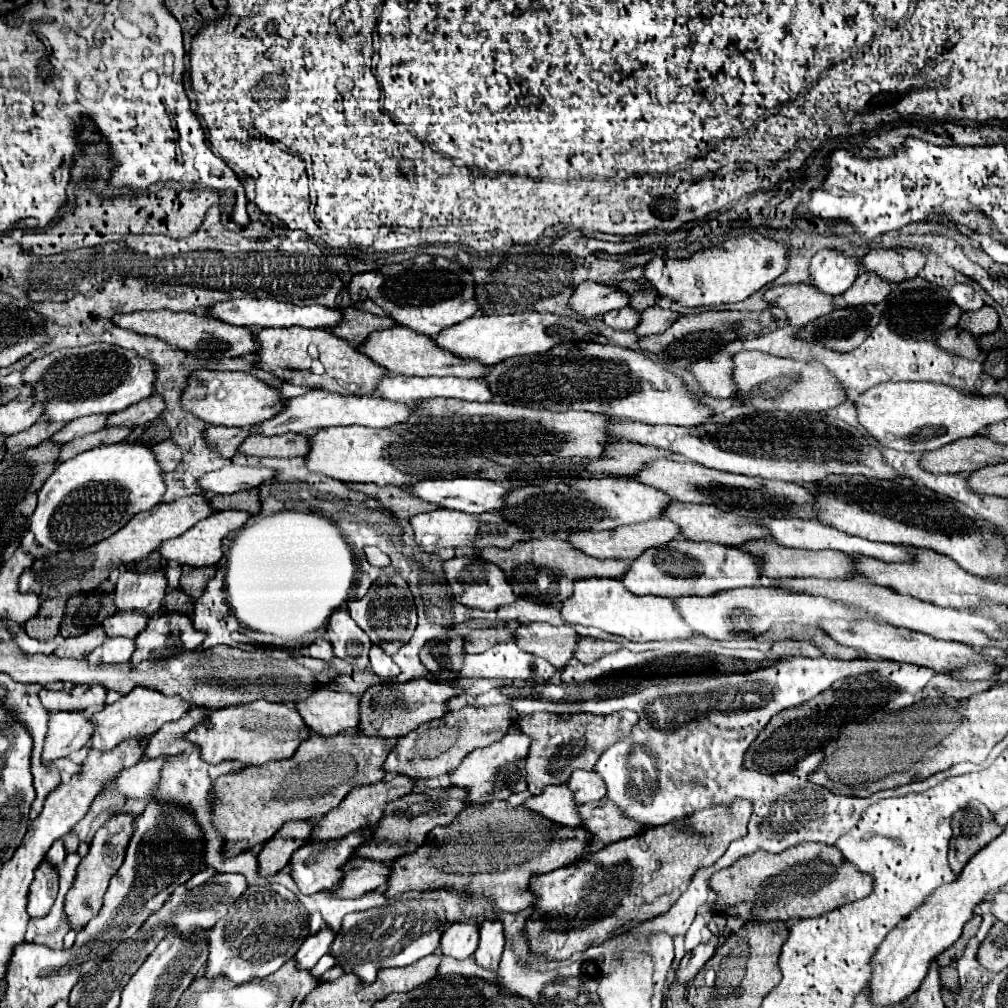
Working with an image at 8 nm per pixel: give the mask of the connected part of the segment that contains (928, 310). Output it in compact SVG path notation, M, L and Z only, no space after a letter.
M922 278L908 280L906 284L896 284L886 298L886 318L894 332L902 336L912 336L912 340L934 340L940 332L954 328L962 310L950 300L948 288L930 284Z

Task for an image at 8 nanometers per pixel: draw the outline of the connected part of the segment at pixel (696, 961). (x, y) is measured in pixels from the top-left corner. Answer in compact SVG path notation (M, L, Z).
M716 938L710 944L700 944L696 950L688 952L676 970L676 980L684 980L684 984L690 984L696 972L700 972L700 968L704 968L704 964L714 956L714 946Z

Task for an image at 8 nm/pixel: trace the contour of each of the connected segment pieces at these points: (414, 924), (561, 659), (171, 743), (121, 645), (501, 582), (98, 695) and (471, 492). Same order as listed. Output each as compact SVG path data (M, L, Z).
M434 900L390 902L382 908L352 912L344 916L342 928L336 934L328 954L336 958L338 966L344 972L352 972L362 984L372 984L380 968L408 966L428 954L434 954L444 928L448 928L444 916L446 914L442 902Z
M530 624L530 626L520 626L518 628L516 642L524 652L540 656L556 668L564 668L568 664L568 660L574 658L574 650L576 650L576 644L578 644L578 634L558 636L556 632L552 634L548 626Z
M192 708L190 714L184 714L180 720L164 724L154 736L150 736L146 744L146 758L162 758L162 756L176 756L182 754L192 744L184 740L184 734L192 730L194 724L204 720L206 714L200 708Z
M114 638L106 640L100 644L100 648L92 650L86 660L90 664L118 664L118 662L128 662L134 652L134 642L124 640L124 638Z
M462 556L462 558L452 558L446 560L442 564L444 576L446 576L446 584L450 586L450 590L460 596L460 600L464 600L464 606L468 608L480 608L480 610L498 610L504 604L514 602L514 592L506 580L506 576L500 572L500 568L496 568L494 564L476 558L476 556Z
M98 684L94 686L72 686L70 690L50 691L43 688L39 699L49 712L84 712L84 716L92 716L102 710L106 704L106 690Z
M436 478L436 480L420 480L416 484L406 486L414 496L418 496L424 502L450 508L450 510L460 510L460 512L470 512L470 514L482 514L490 510L500 510L502 496L510 490L508 484L504 482L492 482L492 480L480 480L480 478Z

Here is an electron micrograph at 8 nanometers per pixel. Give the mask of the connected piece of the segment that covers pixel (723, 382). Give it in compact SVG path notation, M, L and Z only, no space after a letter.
M728 354L698 360L690 366L690 372L694 374L700 390L714 398L728 398L736 390L730 380L732 358Z

